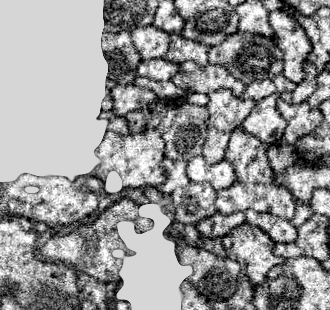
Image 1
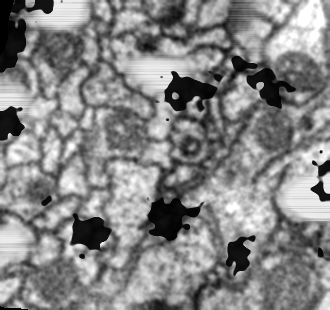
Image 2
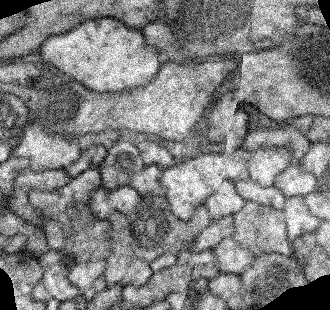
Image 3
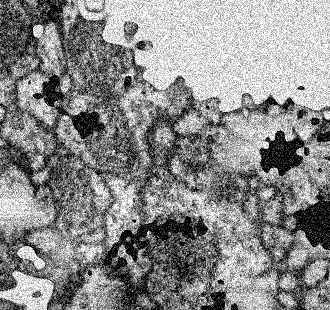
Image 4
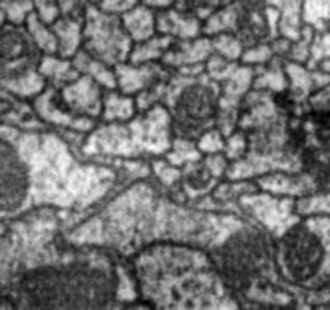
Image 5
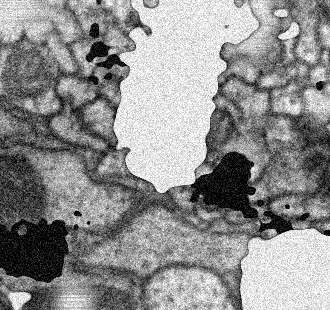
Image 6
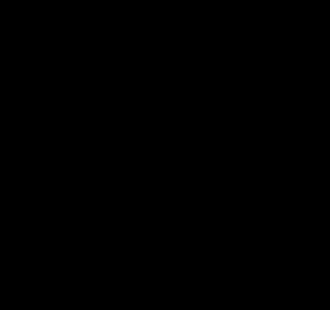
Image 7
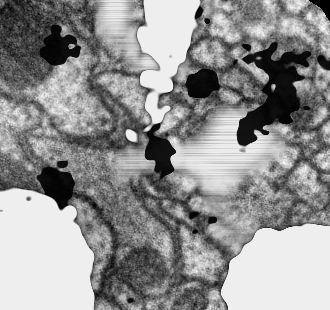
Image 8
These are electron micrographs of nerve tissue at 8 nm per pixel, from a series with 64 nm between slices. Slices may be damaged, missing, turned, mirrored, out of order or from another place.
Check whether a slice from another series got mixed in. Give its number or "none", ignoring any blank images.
4

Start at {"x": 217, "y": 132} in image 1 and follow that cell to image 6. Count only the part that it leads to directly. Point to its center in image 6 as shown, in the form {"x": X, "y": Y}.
{"x": 255, "y": 103}

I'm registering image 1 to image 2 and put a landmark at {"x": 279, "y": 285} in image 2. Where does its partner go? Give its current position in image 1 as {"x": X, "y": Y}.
{"x": 51, "y": 295}

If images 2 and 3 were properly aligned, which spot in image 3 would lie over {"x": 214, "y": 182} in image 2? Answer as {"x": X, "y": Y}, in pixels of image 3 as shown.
{"x": 139, "y": 122}

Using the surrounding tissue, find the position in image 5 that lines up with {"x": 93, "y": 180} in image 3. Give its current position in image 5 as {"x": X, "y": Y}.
{"x": 233, "y": 170}

